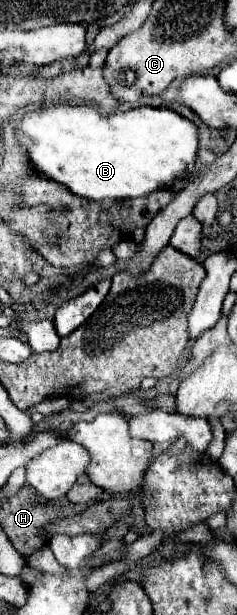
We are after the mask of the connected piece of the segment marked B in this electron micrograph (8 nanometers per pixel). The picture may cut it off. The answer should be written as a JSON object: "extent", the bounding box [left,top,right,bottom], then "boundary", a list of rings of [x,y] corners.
{"extent":[17,104,199,200],"boundary":[[[51,104],[39,110],[29,110],[17,120],[17,140],[27,148],[29,160],[39,174],[67,186],[73,194],[89,200],[125,200],[147,196],[155,190],[169,188],[195,168],[199,150],[197,126],[169,108],[141,106],[121,114],[103,116],[93,106]]]}

